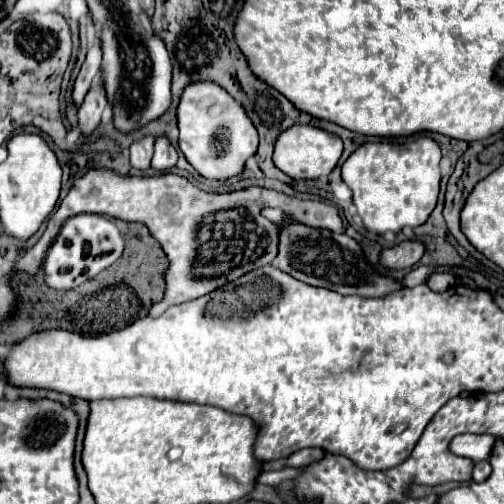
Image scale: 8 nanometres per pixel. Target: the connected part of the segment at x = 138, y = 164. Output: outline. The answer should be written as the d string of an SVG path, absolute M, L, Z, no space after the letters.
M142 137L130 145L130 163L134 169L148 169L154 153L154 137Z

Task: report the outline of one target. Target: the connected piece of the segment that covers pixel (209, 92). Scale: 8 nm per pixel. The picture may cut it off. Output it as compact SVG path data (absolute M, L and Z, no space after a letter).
M194 81L184 87L178 103L180 151L206 179L228 179L244 169L244 161L256 153L256 127L244 107L218 83Z

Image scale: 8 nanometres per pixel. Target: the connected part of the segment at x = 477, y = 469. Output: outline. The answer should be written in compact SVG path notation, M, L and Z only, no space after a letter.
M489 461L479 462L474 466L472 479L473 481L480 483L482 481L485 481L490 476L491 472L492 467Z

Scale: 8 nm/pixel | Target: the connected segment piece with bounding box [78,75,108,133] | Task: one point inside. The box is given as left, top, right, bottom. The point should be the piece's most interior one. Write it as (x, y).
(89, 115)

